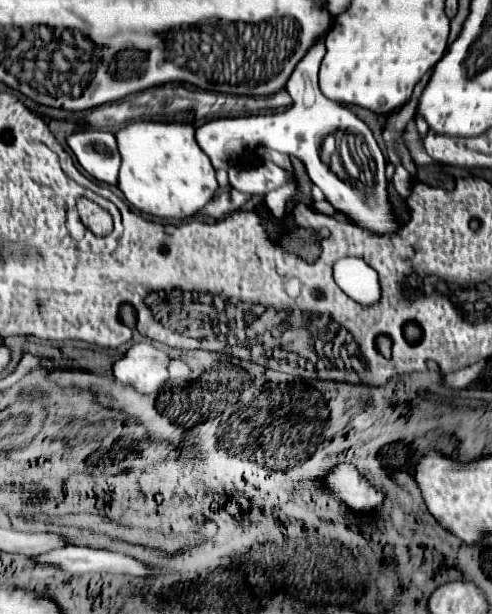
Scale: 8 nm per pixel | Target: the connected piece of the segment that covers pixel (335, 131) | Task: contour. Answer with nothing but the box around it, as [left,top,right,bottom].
[251,34,401,234]

